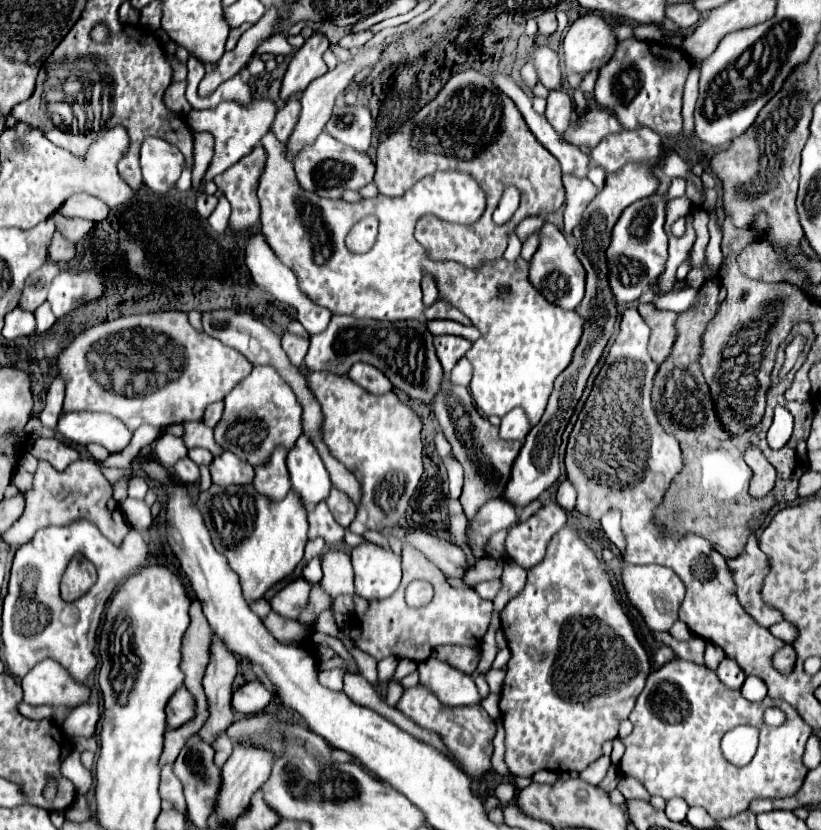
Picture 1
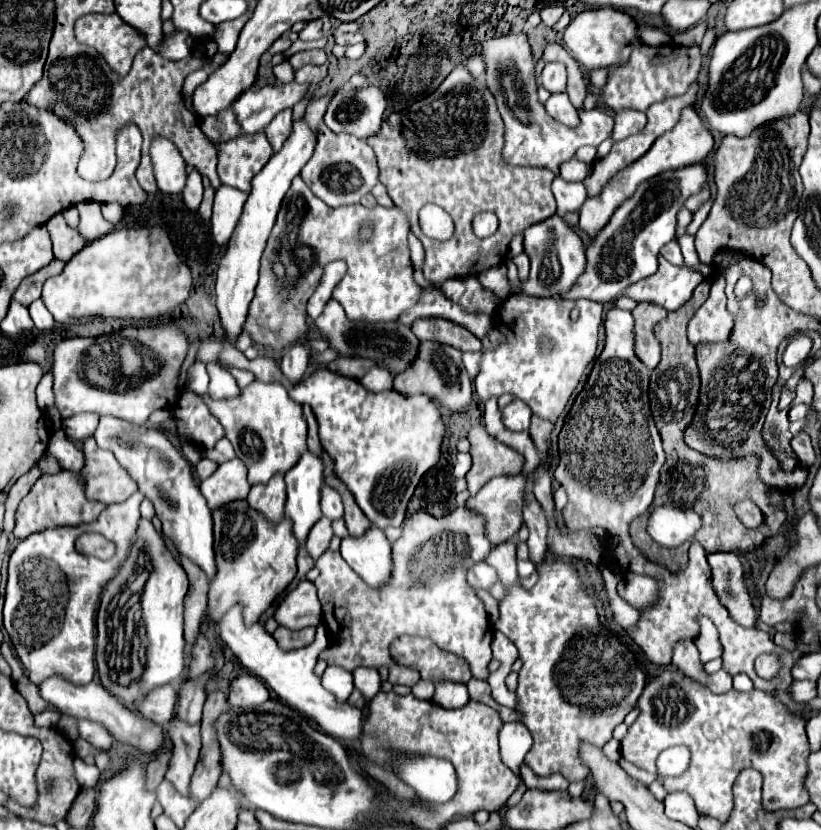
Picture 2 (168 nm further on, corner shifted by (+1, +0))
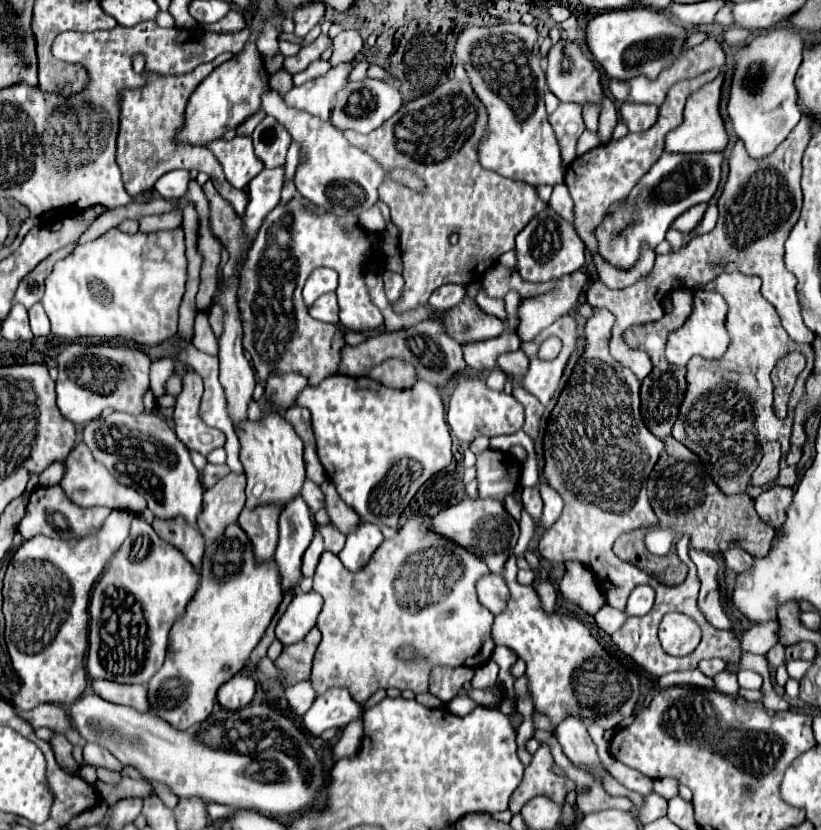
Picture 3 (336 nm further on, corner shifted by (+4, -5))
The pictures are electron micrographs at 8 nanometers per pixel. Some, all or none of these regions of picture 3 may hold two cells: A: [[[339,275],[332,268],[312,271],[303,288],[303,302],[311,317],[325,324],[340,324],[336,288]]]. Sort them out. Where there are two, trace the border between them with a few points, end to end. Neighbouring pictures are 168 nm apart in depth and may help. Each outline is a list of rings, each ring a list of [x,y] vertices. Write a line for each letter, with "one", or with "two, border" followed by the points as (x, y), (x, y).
A: two, border (335, 292), (326, 292), (321, 295), (311, 305), (309, 310)

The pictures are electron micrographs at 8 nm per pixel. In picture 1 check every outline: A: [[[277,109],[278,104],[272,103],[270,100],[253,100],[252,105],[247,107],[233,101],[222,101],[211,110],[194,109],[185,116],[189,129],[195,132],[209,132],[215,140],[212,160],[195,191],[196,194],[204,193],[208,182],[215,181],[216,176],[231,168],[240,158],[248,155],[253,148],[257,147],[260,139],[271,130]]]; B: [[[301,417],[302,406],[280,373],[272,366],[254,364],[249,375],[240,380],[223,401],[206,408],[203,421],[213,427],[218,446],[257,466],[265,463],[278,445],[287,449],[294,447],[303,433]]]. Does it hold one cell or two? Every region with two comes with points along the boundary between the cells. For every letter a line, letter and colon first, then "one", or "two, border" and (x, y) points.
A: one
B: two, border (223, 401), (221, 415), (215, 427)

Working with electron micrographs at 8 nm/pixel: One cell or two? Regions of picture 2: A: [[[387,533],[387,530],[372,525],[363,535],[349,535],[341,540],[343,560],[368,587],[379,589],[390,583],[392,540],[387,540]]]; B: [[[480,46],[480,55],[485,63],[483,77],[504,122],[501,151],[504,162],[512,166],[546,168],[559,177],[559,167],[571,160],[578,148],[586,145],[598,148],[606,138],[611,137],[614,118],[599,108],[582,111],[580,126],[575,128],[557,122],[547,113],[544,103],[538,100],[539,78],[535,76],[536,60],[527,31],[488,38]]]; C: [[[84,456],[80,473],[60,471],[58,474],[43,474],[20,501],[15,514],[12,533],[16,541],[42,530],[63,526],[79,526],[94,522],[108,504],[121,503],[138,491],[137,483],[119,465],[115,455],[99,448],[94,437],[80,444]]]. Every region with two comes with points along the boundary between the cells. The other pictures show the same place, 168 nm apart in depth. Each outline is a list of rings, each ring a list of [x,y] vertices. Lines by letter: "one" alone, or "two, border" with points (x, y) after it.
A: one
B: one
C: two, border (80, 473), (79, 476), (83, 484), (84, 494), (89, 499), (106, 504)

